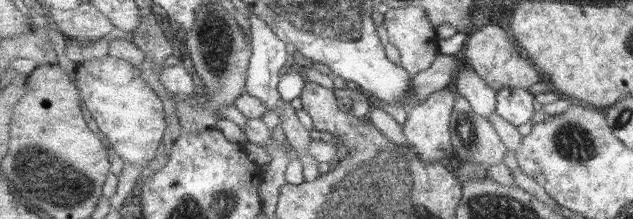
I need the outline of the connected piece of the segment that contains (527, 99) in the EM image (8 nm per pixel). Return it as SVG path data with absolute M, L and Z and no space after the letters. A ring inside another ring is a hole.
M505 88L497 92L496 112L514 124L528 124L536 112L534 94L525 88Z

